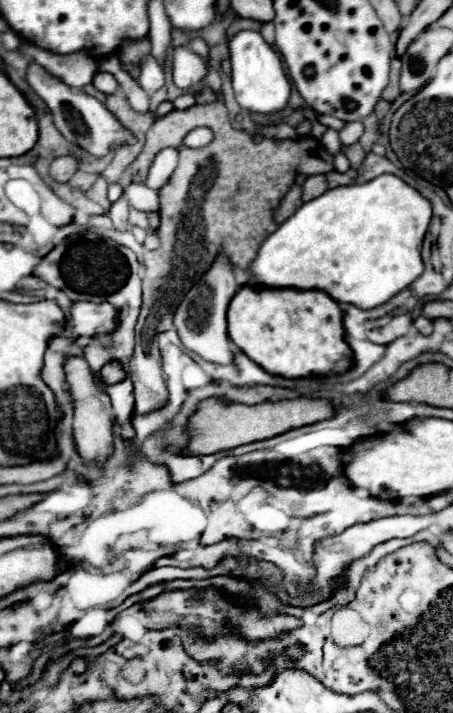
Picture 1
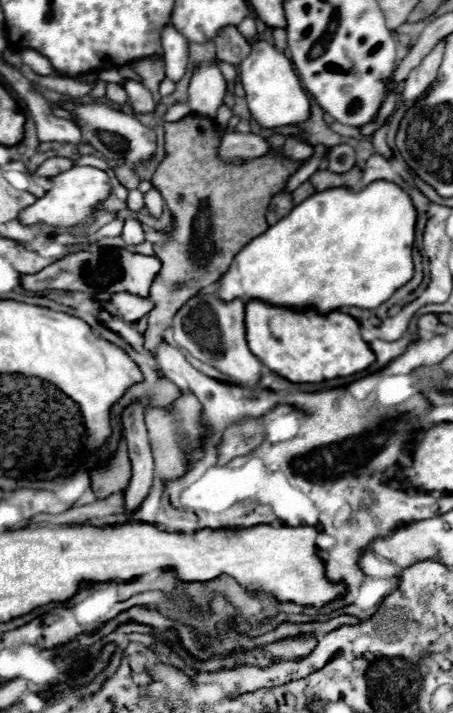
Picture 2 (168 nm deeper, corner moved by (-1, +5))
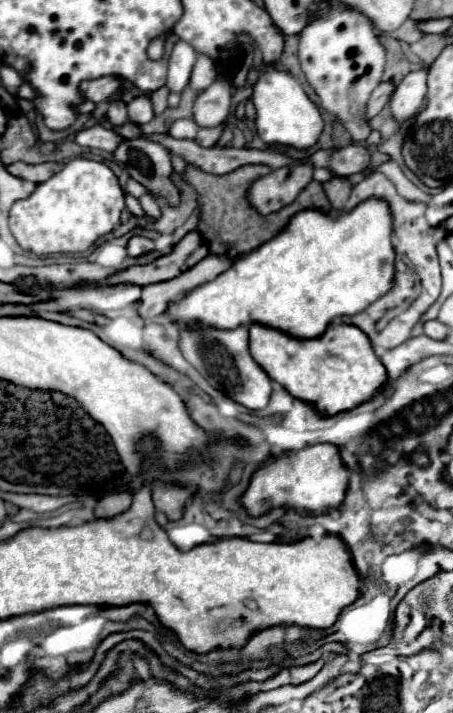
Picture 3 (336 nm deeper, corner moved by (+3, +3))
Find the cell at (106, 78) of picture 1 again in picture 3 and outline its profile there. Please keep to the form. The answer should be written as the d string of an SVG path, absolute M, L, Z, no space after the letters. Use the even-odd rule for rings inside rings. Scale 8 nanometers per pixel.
M114 101L110 103L110 109L108 109L108 121L118 127L118 125L124 125L128 121L128 113L126 113L126 103L122 101Z

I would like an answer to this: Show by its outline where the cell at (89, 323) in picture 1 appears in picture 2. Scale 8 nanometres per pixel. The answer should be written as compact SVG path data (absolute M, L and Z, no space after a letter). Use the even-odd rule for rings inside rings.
M116 293L110 299L98 299L96 303L100 307L100 321L110 321L112 317L120 317L122 321L130 323L138 321L152 309L148 297L142 299L130 293Z

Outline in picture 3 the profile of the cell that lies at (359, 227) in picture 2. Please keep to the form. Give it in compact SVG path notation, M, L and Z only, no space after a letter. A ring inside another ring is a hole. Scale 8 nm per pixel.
M366 199L350 213L340 213L338 217L316 209L300 211L274 239L236 259L234 265L216 279L186 293L180 301L170 303L166 315L180 327L200 325L212 329L236 329L260 323L296 339L316 339L326 331L334 317L360 313L390 291L394 281L394 249L390 245L390 235L392 215L388 203L382 199Z

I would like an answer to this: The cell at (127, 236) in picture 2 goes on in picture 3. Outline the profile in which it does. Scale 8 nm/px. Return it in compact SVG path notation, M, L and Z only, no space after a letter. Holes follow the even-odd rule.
M134 235L128 243L128 255L130 257L140 257L140 255L146 255L150 251L154 251L154 241L146 239L142 235Z

